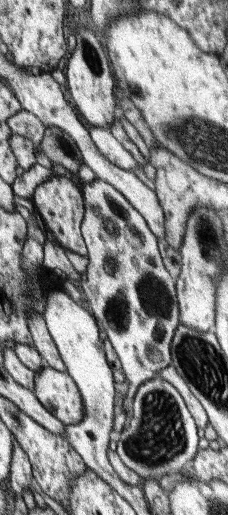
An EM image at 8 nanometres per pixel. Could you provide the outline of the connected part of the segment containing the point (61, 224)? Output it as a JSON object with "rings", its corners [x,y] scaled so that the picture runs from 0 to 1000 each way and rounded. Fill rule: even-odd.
{"rings":[[[211,344],[211,351],[175,355],[149,371],[140,371],[140,398],[158,406],[158,414],[175,417],[175,429],[193,433],[193,441],[211,445],[211,452],[272,476],[272,483],[325,487],[351,499],[377,499],[377,472],[360,460],[360,363],[333,359],[325,351],[289,348],[289,344]]]}

